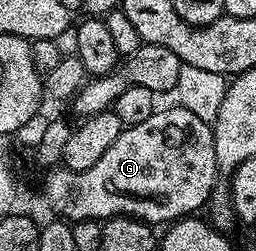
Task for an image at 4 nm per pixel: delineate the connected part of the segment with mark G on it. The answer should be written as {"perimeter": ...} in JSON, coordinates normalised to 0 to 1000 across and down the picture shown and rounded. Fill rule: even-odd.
{"perimeter":[[[676,414],[664,438],[602,438],[559,494],[492,502],[473,522],[465,558],[402,606],[402,625],[375,653],[355,653],[324,685],[207,669],[176,709],[176,789],[207,817],[211,857],[273,888],[371,869],[539,869],[551,884],[672,892],[695,869],[754,861],[770,837],[813,809],[832,773],[832,745],[852,737],[855,681],[840,637],[840,558],[832,506],[813,486],[777,478],[762,446],[730,446],[703,414]]]}

